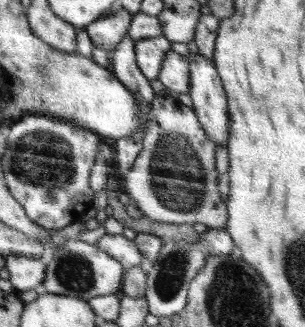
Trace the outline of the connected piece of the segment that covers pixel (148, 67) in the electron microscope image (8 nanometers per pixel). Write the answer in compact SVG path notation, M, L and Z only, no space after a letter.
M163 34L135 42L136 63L147 80L159 79L164 60L171 53L171 40Z

